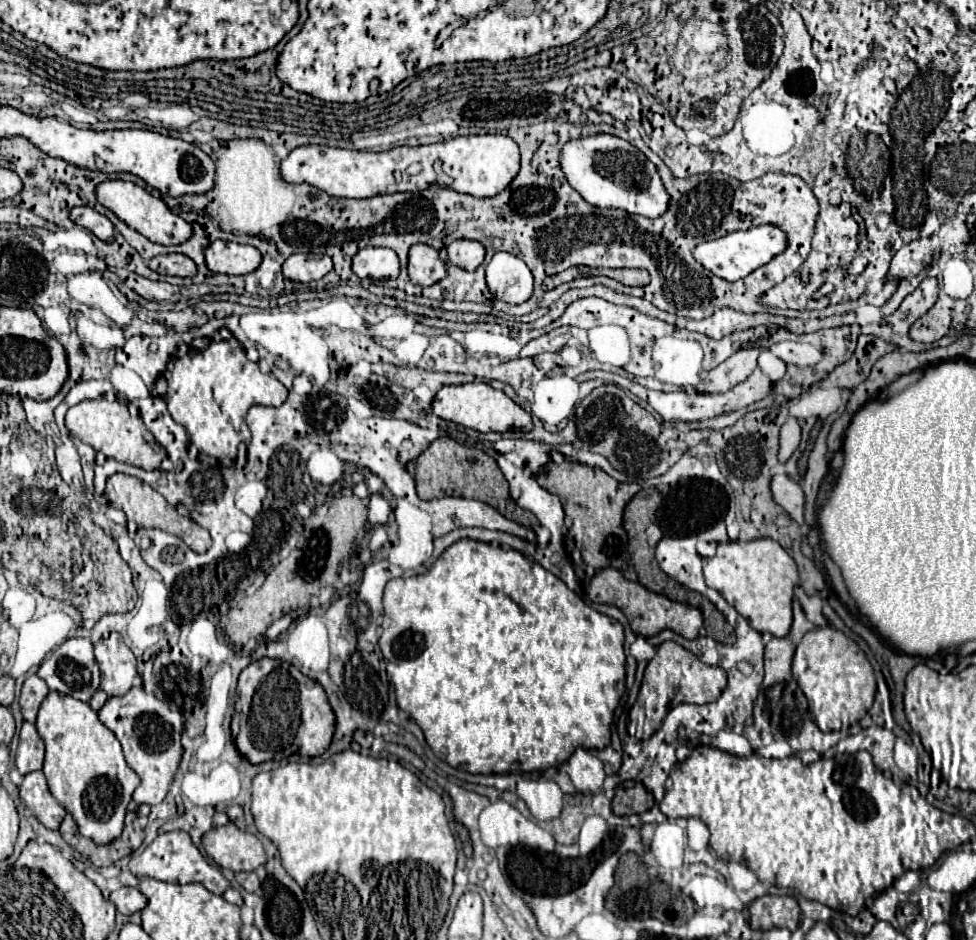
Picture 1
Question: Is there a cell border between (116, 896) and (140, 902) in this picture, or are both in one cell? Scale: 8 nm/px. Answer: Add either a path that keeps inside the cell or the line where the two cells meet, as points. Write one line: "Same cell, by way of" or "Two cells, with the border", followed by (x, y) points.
Same cell, by way of (128, 900)

